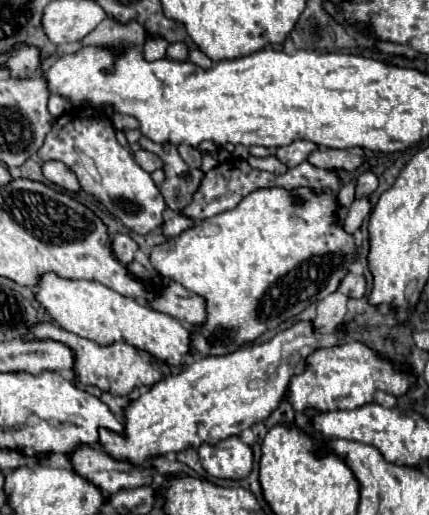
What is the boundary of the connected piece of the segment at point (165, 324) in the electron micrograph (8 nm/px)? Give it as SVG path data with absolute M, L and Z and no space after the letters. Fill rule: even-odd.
M46 272L36 284L34 298L64 330L98 344L112 344L118 340L128 342L140 350L154 354L158 360L174 368L190 356L190 352L186 352L186 348L190 348L190 330L186 326L182 326L172 316L152 310L146 304L138 304L134 298L110 290L100 282L68 280L56 276L54 272Z

